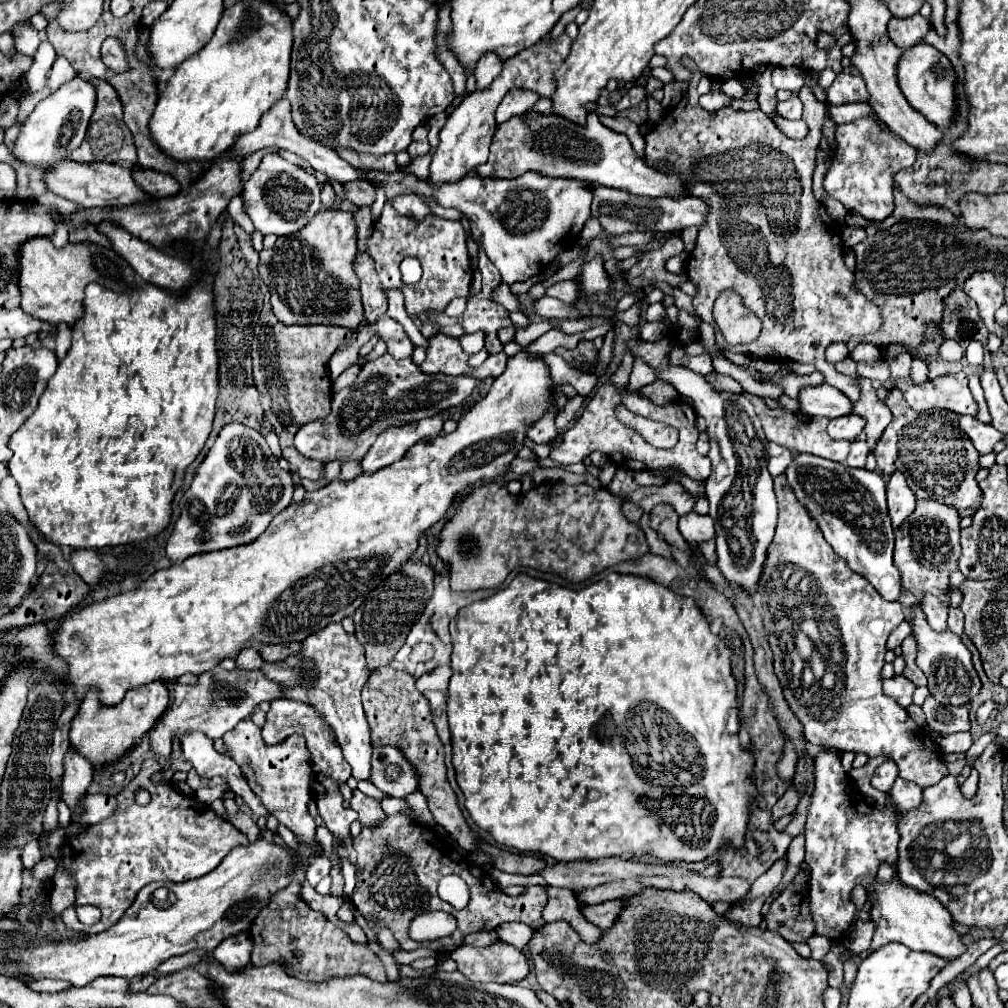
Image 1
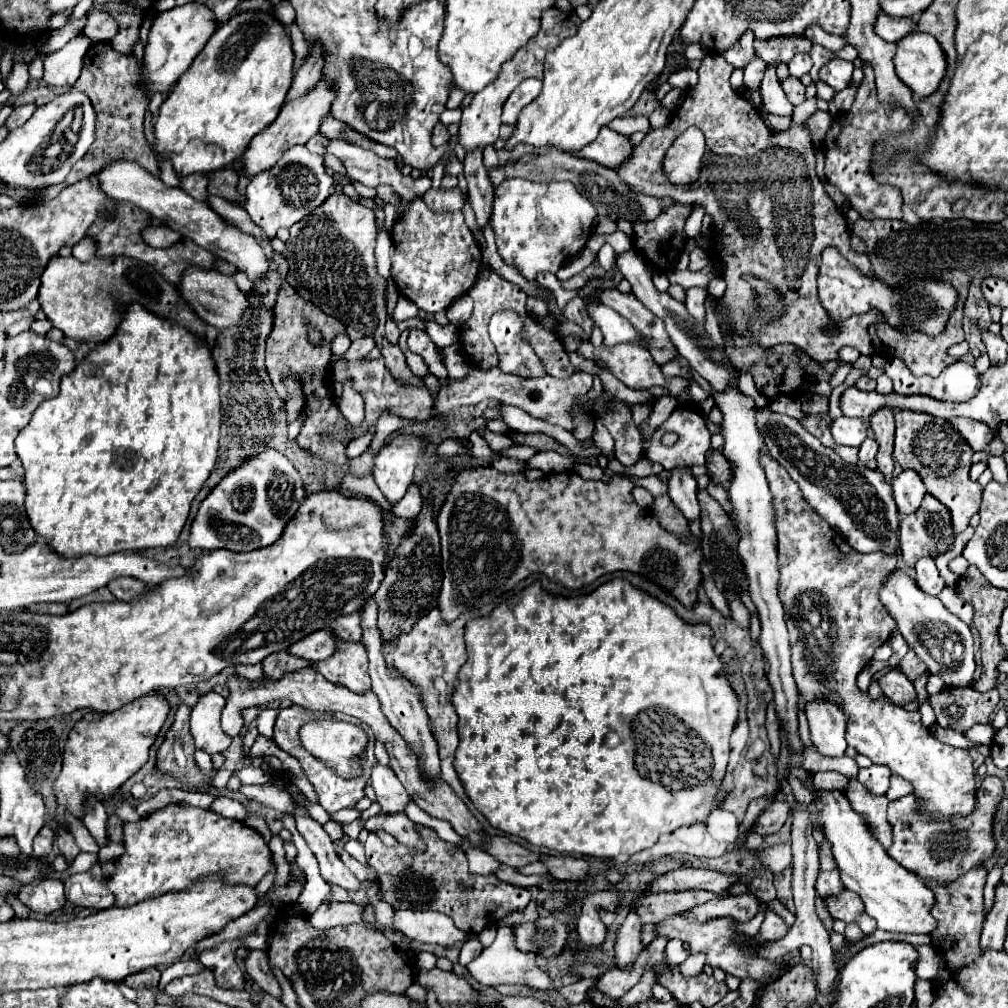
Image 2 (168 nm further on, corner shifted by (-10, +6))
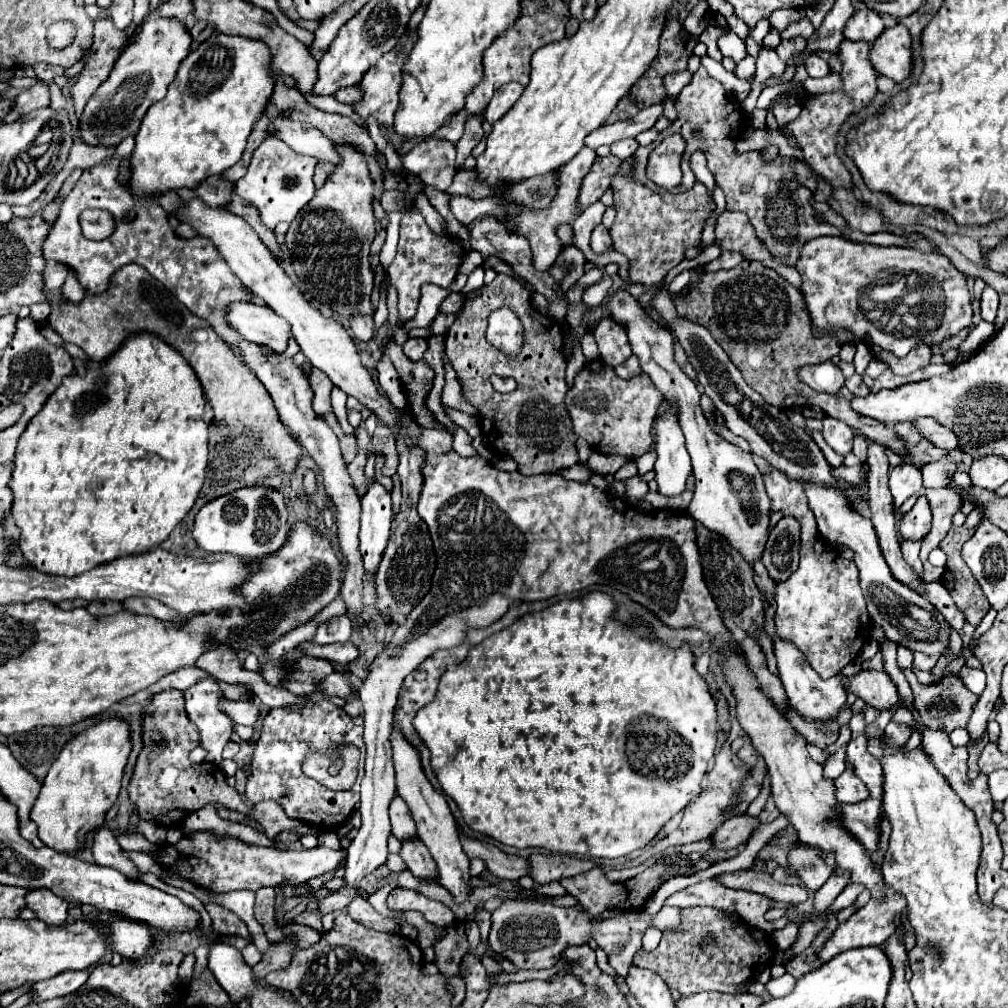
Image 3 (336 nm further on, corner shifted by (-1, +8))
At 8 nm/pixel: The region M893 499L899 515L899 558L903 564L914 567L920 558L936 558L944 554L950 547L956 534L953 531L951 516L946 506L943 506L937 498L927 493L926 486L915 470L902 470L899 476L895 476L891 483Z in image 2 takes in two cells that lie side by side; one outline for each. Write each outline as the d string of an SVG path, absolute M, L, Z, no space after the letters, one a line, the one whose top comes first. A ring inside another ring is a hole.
M902 470L891 483L893 499L900 516L914 514L921 506L921 501L927 493L926 486L915 470Z
M930 493L925 494L921 506L914 514L901 516L899 525L899 558L903 564L914 567L920 558L936 558L944 554L956 537L951 516L946 506Z

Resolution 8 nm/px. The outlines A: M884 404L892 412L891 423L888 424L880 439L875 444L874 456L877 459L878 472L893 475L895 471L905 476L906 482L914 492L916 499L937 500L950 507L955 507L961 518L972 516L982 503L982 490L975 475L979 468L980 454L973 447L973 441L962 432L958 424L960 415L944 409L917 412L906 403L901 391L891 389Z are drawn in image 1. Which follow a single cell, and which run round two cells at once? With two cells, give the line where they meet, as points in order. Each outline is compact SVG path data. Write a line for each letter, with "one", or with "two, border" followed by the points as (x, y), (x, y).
A: one

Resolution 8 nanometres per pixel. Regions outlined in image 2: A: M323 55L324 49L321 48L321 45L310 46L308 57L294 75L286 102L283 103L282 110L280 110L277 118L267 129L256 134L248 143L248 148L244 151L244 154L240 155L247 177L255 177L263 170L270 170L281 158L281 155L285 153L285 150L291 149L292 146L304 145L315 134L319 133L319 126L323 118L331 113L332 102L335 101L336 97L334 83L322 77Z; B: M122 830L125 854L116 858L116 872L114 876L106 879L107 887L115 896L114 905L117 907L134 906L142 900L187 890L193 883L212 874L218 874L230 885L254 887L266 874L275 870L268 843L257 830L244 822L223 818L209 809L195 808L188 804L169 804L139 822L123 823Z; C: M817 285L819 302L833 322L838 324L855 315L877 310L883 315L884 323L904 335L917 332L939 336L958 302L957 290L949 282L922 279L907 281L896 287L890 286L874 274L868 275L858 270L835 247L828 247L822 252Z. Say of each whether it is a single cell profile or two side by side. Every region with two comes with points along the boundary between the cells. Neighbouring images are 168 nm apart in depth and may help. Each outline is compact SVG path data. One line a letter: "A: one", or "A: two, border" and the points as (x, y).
A: two, border (322, 77), (307, 93), (293, 100), (286, 101)
B: one
C: one

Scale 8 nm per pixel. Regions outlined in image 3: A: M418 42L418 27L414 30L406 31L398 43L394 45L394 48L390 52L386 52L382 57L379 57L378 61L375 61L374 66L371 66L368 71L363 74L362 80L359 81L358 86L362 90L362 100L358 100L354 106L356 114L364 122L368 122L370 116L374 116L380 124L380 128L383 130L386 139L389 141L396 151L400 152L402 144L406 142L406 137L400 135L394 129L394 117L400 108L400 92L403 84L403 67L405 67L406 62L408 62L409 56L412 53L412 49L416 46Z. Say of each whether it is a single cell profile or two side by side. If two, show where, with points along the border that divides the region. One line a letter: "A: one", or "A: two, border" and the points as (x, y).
A: one

